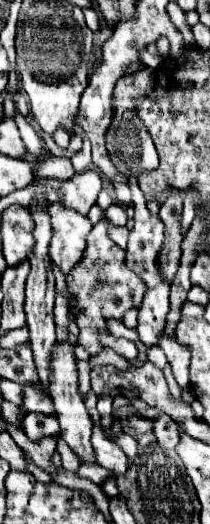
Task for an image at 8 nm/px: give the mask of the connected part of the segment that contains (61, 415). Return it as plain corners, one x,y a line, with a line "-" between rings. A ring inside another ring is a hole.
65,341
61,345
57,345
57,351
53,351
53,405
55,405
55,413
61,425
61,439
69,445
69,449
77,455
79,463
95,463
95,451
91,447
91,429
93,429
93,421
83,405
83,399
77,391
77,365
75,365
75,353
73,347

